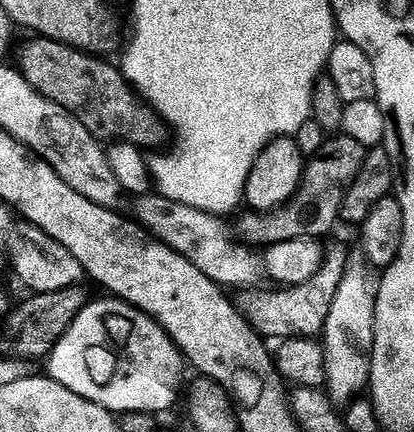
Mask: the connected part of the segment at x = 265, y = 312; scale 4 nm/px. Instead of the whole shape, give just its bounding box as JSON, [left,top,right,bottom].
[239,243,351,341]

